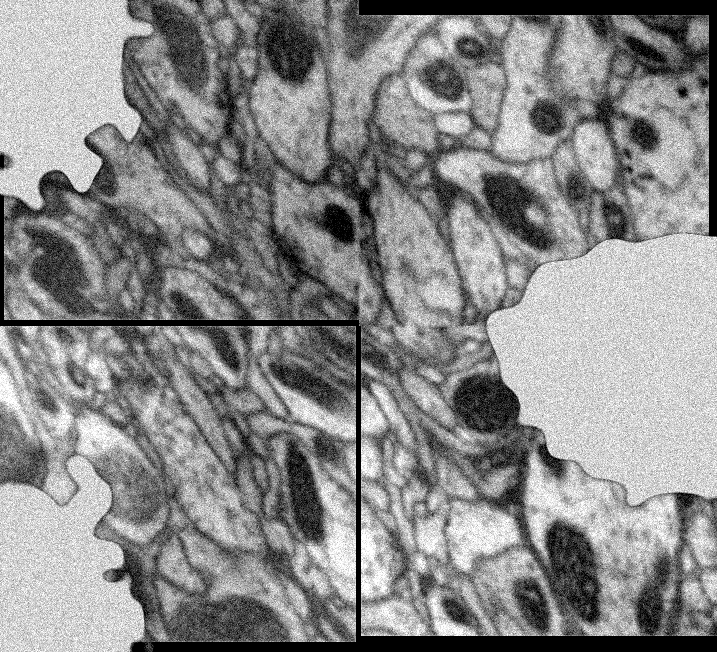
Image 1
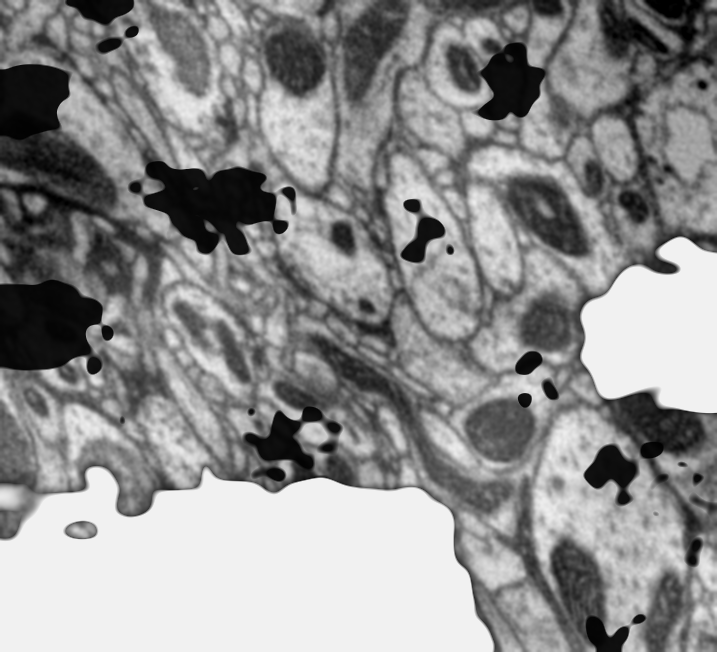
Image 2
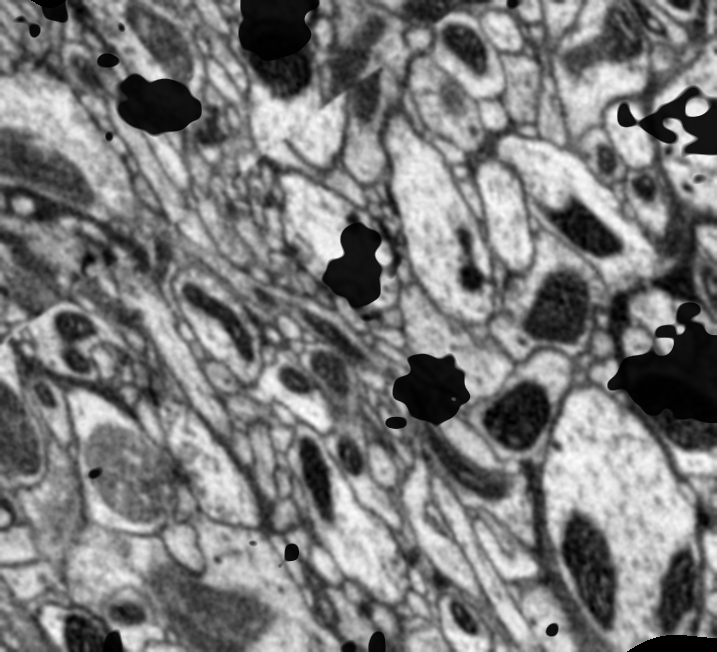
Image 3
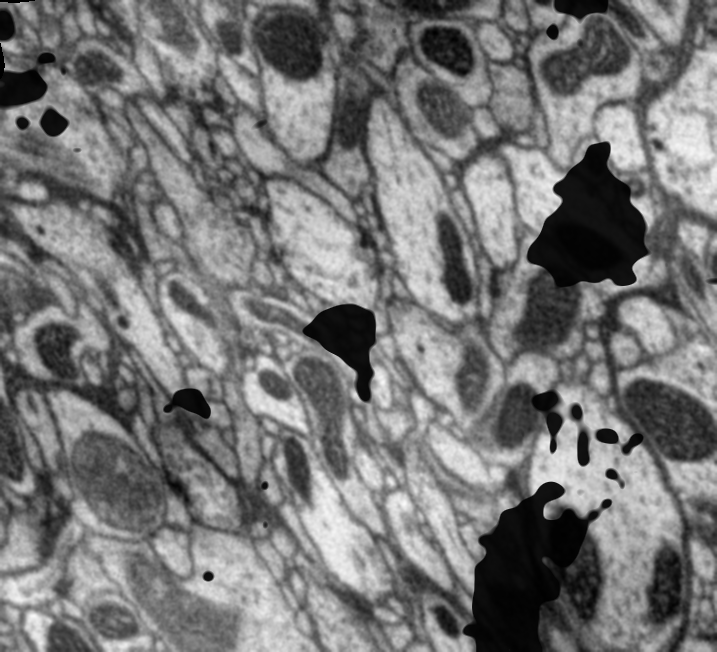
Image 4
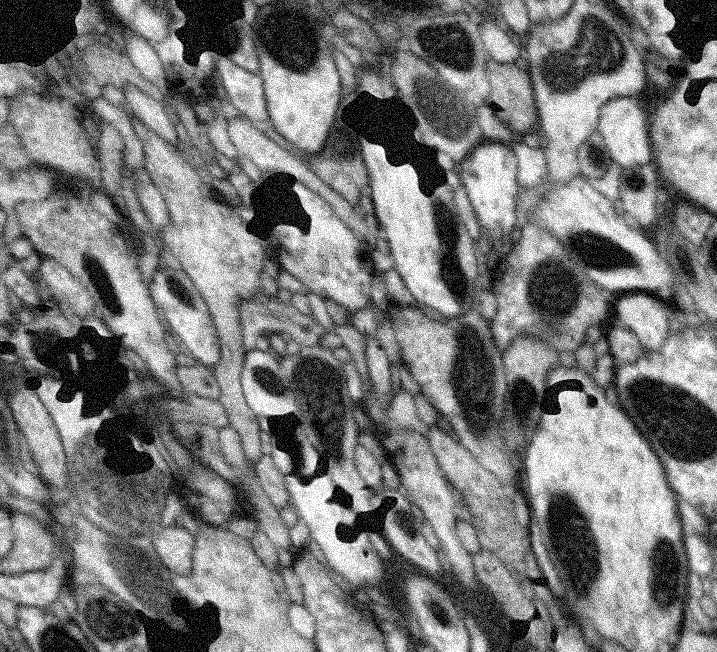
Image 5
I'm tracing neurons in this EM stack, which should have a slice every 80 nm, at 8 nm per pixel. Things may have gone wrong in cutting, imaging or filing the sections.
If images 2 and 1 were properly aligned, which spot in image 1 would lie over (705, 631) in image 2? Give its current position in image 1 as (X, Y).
(697, 601)

